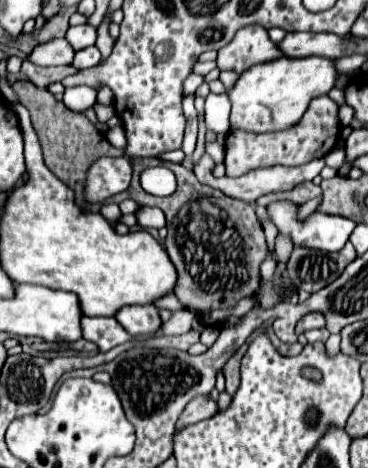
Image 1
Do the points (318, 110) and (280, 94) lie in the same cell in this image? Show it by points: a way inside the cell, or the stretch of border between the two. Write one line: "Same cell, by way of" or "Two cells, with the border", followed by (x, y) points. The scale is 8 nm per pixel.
Two cells, with the border (230, 130), (244, 129), (253, 133), (268, 133), (290, 129), (306, 113), (313, 99), (328, 95)

